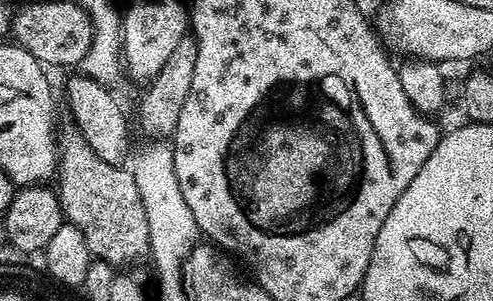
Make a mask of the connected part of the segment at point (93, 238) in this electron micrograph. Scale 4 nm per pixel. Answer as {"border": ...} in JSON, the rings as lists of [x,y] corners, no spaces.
{"border":[[[70,121],[61,124],[56,135],[58,145],[58,170],[56,172],[56,190],[62,202],[62,214],[65,222],[76,225],[88,241],[91,256],[110,263],[116,269],[122,269],[125,263],[134,263],[137,259],[146,259],[150,254],[150,233],[148,231],[148,213],[136,189],[133,174],[125,166],[108,165],[100,161],[84,139],[80,129]]]}

